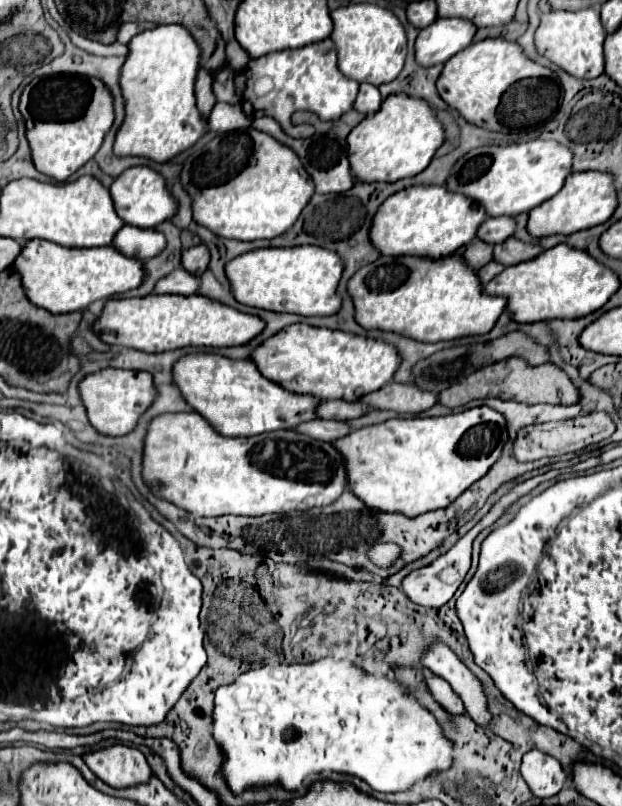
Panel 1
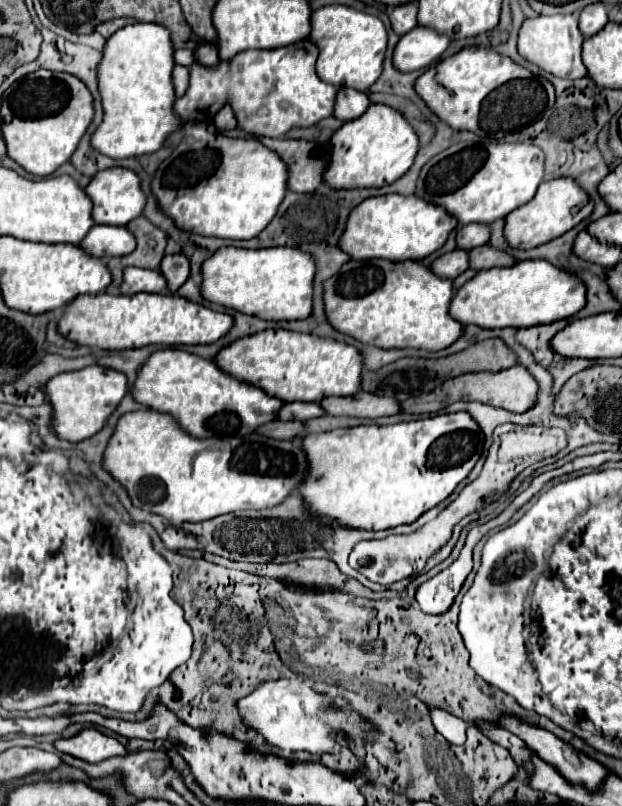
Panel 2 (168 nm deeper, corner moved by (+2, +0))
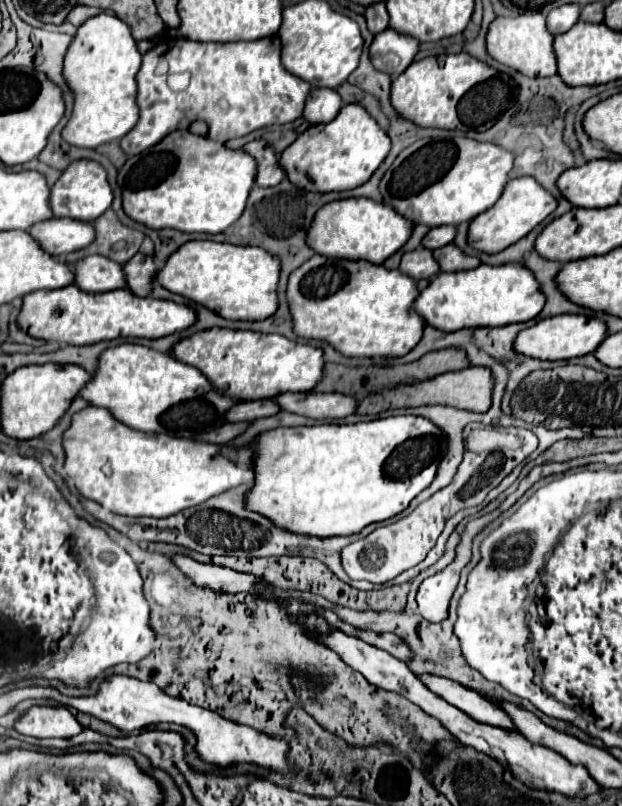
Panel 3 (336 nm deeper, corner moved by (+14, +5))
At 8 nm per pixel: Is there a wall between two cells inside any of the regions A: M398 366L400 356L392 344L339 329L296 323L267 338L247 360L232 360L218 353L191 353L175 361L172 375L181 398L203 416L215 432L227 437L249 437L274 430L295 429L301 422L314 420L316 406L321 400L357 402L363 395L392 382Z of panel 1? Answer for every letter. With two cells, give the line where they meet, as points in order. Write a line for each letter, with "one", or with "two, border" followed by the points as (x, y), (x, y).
A: two, border (248, 359), (263, 375), (277, 384), (289, 391), (314, 395), (319, 401)

